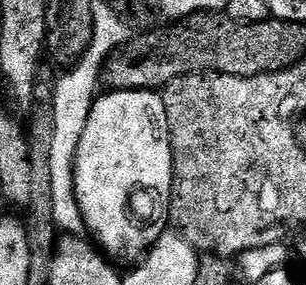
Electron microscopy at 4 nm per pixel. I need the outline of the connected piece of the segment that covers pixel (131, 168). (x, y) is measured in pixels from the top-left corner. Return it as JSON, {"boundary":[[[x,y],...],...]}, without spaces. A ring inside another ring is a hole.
{"boundary":[[[108,90],[103,94],[91,106],[85,133],[81,133],[81,141],[77,145],[75,196],[83,214],[84,228],[88,232],[91,230],[90,238],[97,244],[98,250],[112,260],[135,261],[146,255],[169,227],[167,210],[171,204],[173,181],[169,121],[165,117],[163,96],[159,91]]]}

